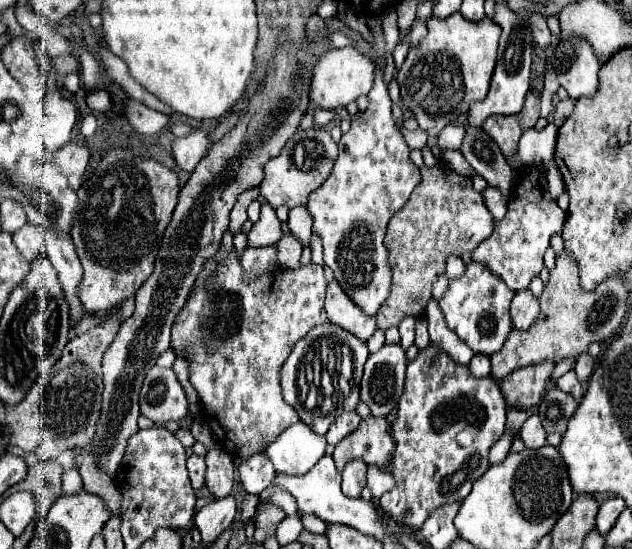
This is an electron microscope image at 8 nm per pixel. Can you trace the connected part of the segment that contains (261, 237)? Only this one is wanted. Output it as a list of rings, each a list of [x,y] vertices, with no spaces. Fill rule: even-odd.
[[[264,203],[260,211],[260,221],[252,225],[252,229],[246,233],[248,247],[268,247],[276,245],[282,239],[282,227],[274,213],[274,209]]]

